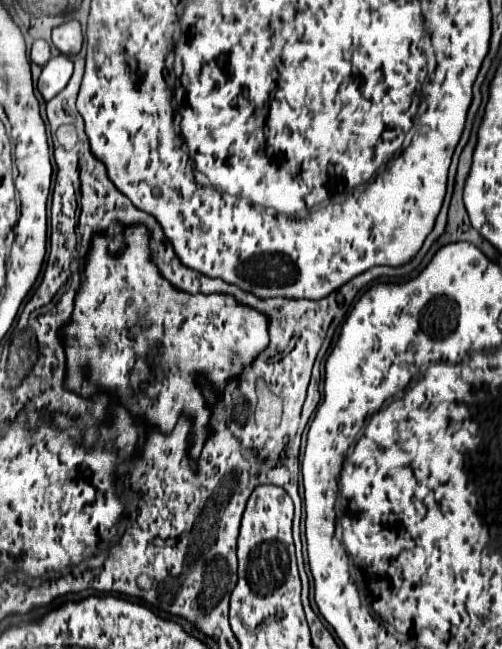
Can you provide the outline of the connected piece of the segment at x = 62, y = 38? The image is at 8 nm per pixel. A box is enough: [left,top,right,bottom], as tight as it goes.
[53,19,83,57]

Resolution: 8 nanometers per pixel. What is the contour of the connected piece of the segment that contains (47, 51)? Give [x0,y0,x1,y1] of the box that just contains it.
[31,39,51,65]

